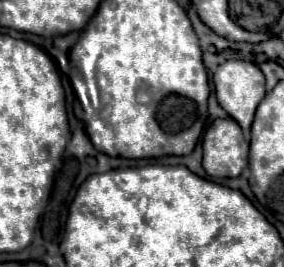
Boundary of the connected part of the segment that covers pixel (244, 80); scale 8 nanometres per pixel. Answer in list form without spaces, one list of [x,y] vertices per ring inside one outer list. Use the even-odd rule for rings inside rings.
[[[225,61],[213,75],[219,105],[241,125],[245,135],[255,117],[255,109],[265,97],[265,77],[249,61]]]

